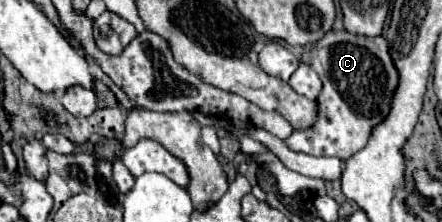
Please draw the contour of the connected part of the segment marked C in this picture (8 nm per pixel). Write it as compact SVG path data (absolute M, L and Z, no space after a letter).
M331 30L321 40L305 46L303 58L321 78L323 90L317 98L319 118L307 130L295 130L285 144L295 152L311 156L339 156L347 160L359 152L373 130L389 112L391 96L397 86L397 70L389 56L383 36L355 36L347 30Z

